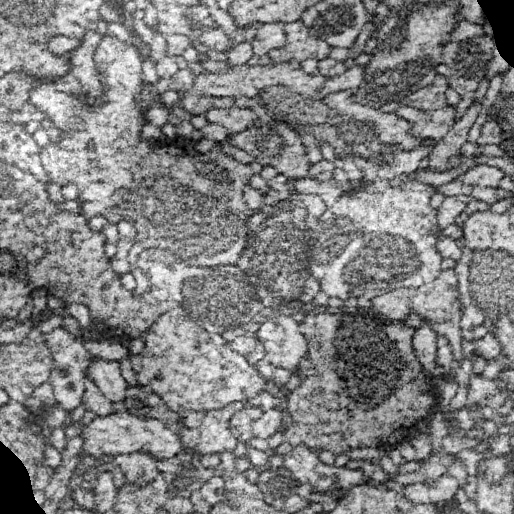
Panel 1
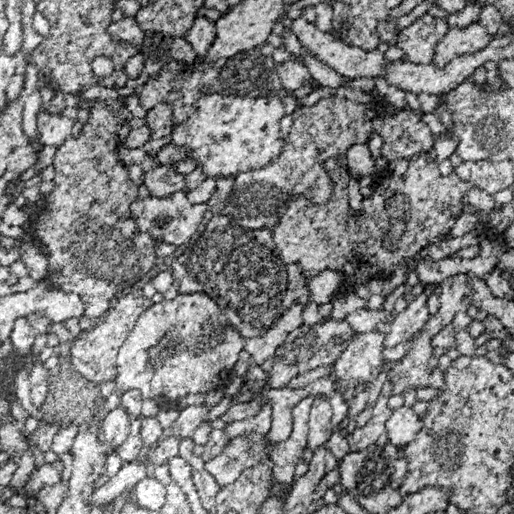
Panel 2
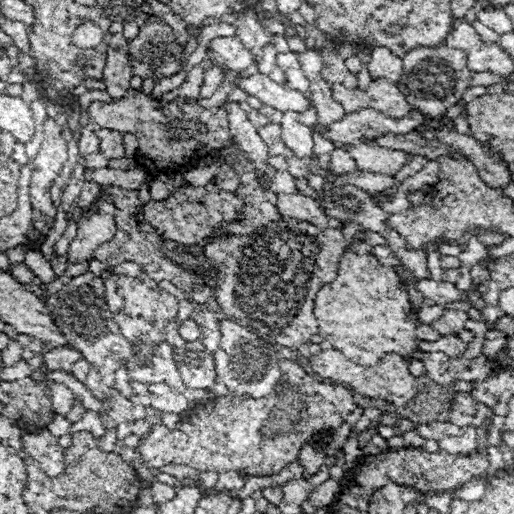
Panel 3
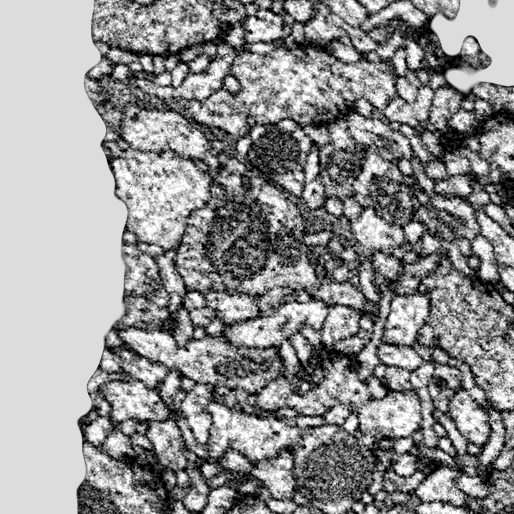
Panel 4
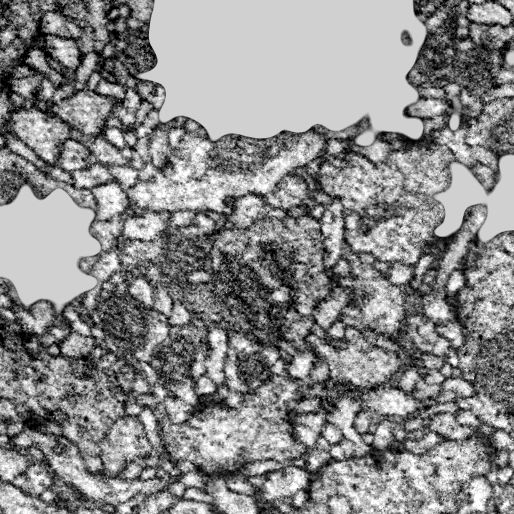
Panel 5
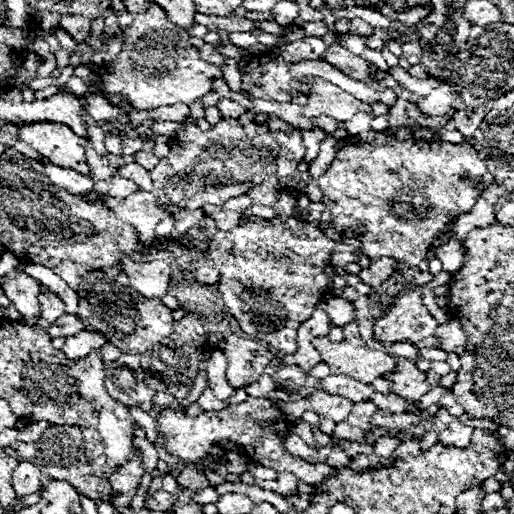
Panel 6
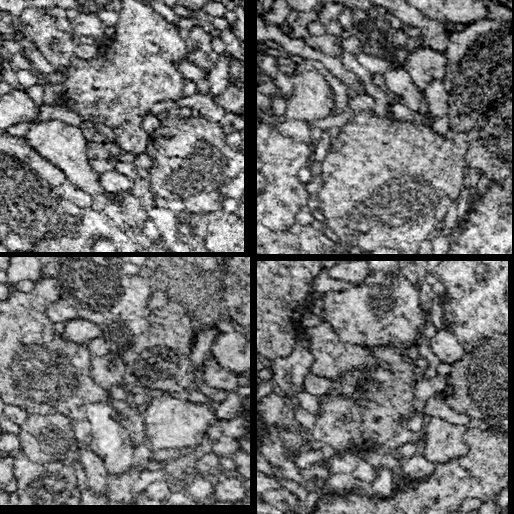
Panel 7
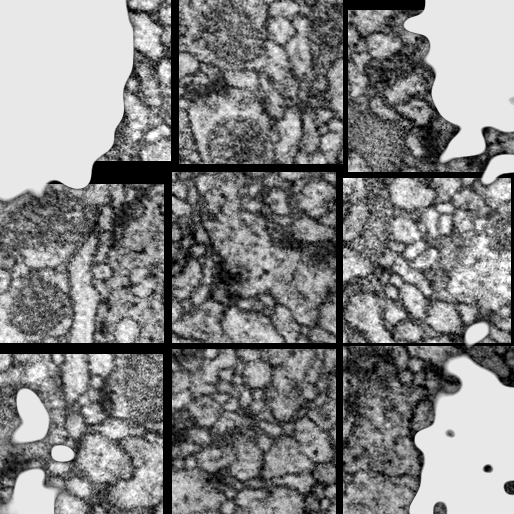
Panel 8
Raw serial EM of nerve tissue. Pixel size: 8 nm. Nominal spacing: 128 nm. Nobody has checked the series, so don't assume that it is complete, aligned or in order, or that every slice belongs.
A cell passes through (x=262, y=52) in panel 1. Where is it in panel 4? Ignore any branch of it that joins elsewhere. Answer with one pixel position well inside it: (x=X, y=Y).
(x=96, y=433)

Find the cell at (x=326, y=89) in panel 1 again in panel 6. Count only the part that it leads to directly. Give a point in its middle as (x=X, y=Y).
(x=210, y=167)

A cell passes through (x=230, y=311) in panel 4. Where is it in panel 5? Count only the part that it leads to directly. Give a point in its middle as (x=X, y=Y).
(x=249, y=209)

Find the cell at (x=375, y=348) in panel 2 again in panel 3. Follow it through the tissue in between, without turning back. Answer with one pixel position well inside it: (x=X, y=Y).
(x=370, y=123)

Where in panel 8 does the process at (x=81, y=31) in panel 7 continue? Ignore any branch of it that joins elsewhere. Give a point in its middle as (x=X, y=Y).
(x=277, y=200)

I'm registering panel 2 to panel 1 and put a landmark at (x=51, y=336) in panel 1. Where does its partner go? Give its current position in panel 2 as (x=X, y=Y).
(x=351, y=57)

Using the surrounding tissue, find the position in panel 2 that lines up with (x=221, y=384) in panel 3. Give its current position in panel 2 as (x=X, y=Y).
(x=143, y=190)

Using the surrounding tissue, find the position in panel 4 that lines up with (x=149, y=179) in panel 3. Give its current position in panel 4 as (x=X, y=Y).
(x=355, y=347)

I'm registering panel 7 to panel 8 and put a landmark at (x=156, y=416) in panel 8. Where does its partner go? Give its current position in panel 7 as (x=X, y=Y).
(x=502, y=409)

